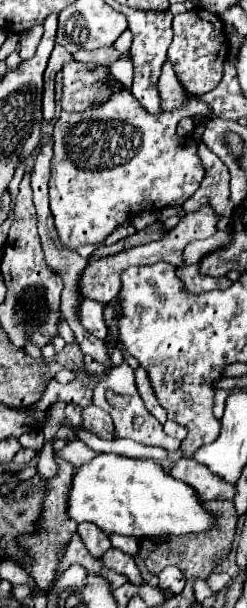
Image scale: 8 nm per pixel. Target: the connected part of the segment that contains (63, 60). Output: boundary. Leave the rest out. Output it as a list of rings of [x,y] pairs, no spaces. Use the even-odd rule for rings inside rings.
[[[60,44],[54,46],[54,52],[50,56],[50,62],[48,62],[48,68],[44,74],[44,118],[46,120],[54,118],[54,80],[56,80],[56,74],[72,60],[74,60],[74,56],[70,52],[66,52],[64,46],[60,46]]]

